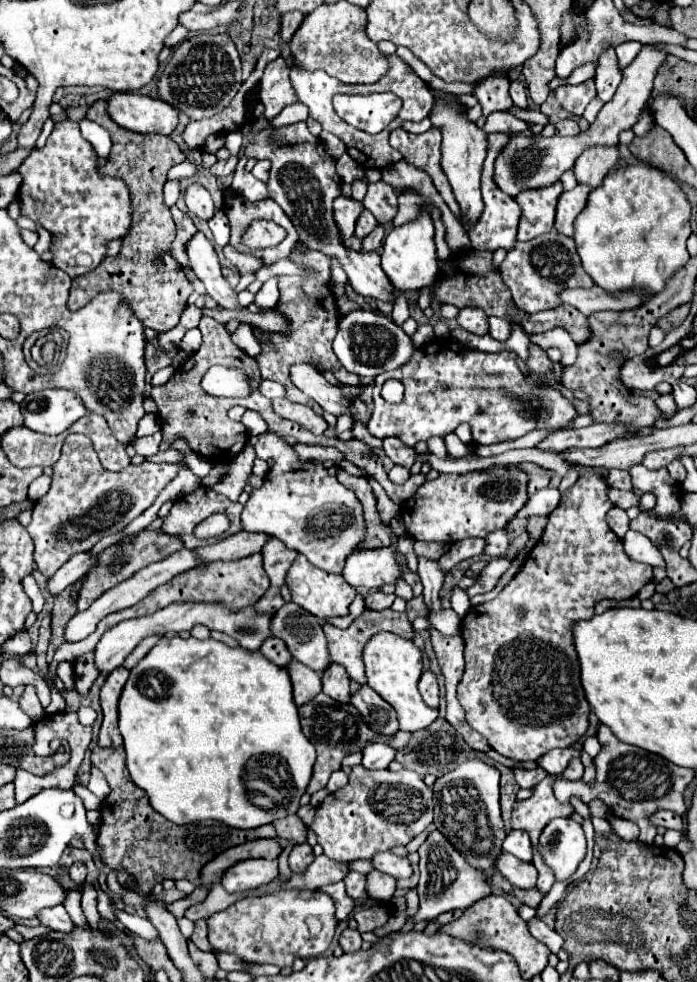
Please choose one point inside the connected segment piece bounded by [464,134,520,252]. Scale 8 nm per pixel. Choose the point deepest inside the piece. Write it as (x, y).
(496, 228)

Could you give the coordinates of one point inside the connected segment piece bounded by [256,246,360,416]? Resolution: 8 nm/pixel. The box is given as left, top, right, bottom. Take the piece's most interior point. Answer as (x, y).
(307, 302)

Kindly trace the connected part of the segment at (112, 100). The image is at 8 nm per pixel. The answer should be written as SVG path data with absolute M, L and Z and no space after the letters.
M118 92L118 94L110 94L106 104L110 118L118 126L132 132L172 134L172 130L178 124L178 110L162 102L160 98Z

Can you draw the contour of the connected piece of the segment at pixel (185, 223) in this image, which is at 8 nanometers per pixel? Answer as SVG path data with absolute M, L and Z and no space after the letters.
M170 206L170 212L172 212L172 218L176 222L176 238L170 244L170 250L168 252L174 256L176 262L180 262L182 266L188 266L188 258L186 258L186 252L182 248L184 248L186 240L190 236L194 236L198 230L196 230L196 226L192 224L192 220L190 220L190 216L186 212L178 210L176 206Z

